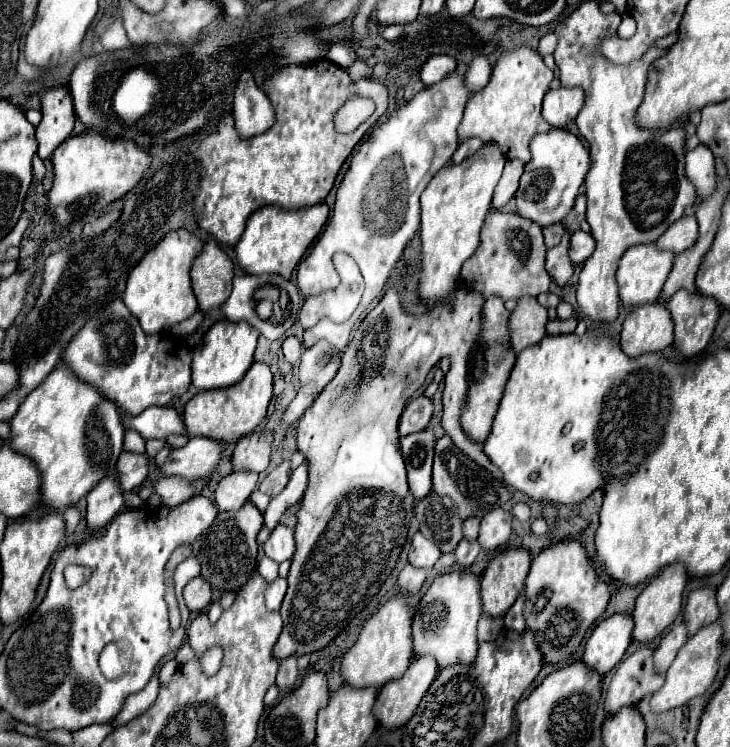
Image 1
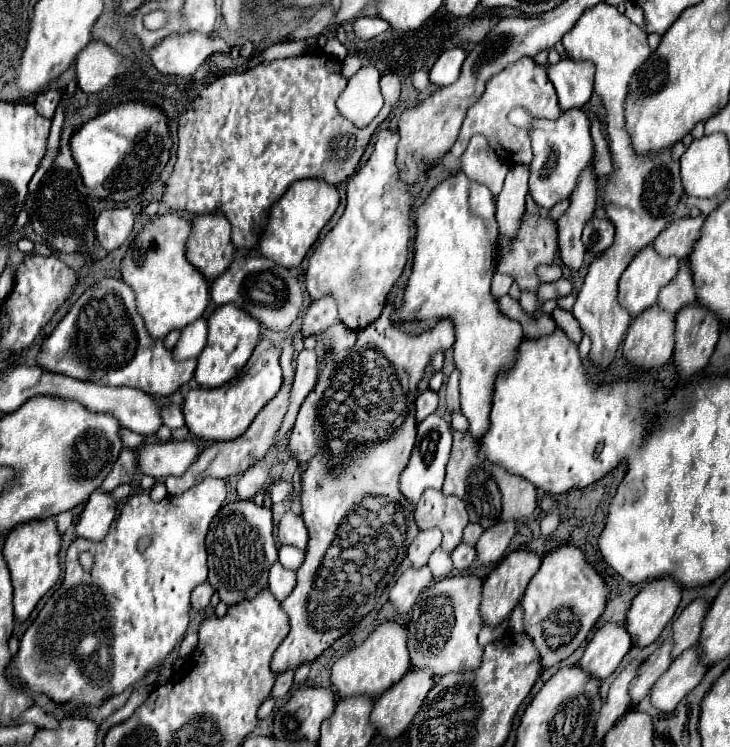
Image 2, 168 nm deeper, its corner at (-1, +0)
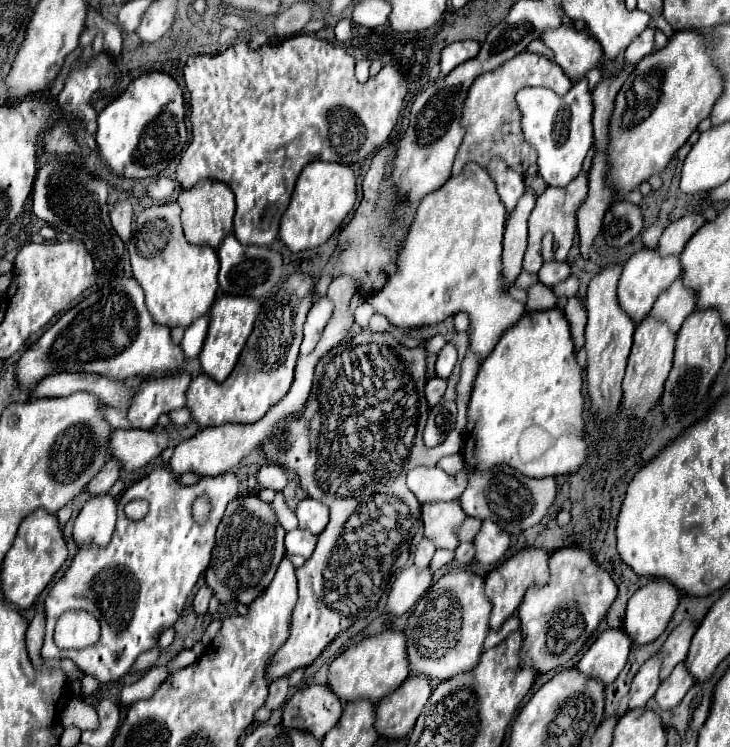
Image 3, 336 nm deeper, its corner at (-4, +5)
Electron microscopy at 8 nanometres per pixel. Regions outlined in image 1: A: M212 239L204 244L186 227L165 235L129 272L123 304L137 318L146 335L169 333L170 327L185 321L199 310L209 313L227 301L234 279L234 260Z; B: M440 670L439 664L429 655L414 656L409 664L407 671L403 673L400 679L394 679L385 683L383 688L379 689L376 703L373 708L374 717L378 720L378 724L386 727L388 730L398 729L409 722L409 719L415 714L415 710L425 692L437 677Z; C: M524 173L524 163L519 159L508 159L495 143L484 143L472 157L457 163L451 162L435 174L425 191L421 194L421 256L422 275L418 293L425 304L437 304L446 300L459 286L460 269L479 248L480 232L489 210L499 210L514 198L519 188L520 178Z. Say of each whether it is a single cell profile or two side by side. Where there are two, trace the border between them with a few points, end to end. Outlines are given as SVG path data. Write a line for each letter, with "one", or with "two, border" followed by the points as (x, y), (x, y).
A: two, border (204, 244), (202, 251), (192, 262), (189, 272), (192, 293), (198, 309)
B: one
C: two, border (508, 160), (504, 163), (501, 176), (494, 187), (491, 197), (491, 206), (493, 208)

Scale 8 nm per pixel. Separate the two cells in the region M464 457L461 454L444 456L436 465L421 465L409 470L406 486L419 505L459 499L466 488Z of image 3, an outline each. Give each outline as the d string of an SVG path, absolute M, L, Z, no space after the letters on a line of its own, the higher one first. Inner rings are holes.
M452 454L444 456L437 462L436 466L441 467L445 473L451 475L451 477L456 477L464 469L464 457L461 454Z
M436 465L417 466L406 475L406 486L415 495L419 505L459 499L466 483L463 470L456 477L451 477Z

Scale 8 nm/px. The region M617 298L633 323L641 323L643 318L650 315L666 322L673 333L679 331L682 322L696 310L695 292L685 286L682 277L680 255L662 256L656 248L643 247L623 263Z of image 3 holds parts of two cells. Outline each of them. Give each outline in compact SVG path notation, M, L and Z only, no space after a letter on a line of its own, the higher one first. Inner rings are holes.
M645 248L632 254L623 263L621 277L617 286L617 298L621 308L628 314L633 323L641 323L650 315L653 303L661 292L665 291L674 280L682 277L680 255L662 256L656 248Z
M679 277L659 294L653 303L650 316L669 325L673 333L681 329L682 322L696 310L696 295L685 286L683 277Z

